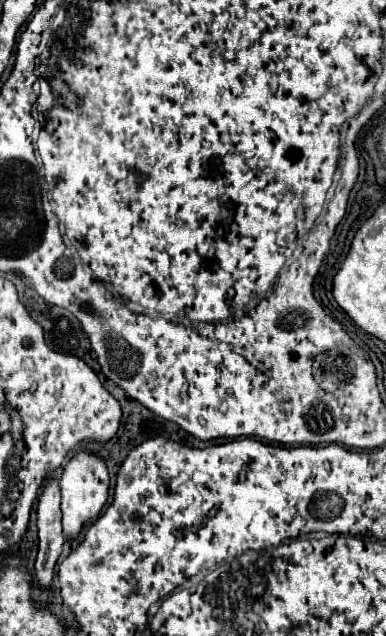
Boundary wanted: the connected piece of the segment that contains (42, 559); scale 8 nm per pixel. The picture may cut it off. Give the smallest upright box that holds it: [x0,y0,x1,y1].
[36,481,64,591]

